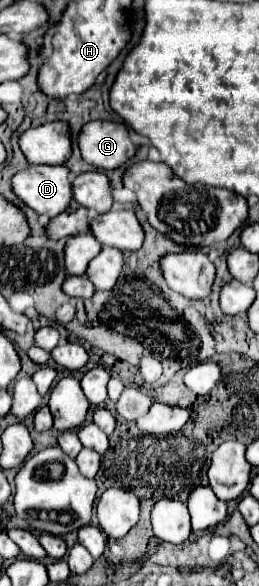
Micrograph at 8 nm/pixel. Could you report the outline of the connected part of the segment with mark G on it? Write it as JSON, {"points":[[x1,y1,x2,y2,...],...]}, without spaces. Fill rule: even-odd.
{"points":[[87,122,79,134,79,148,83,160,99,170,115,170,137,154,131,128,123,122]]}

